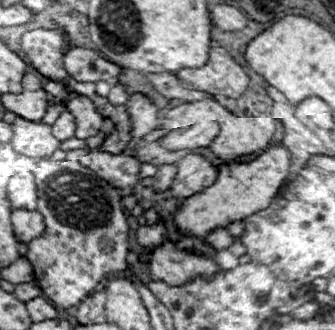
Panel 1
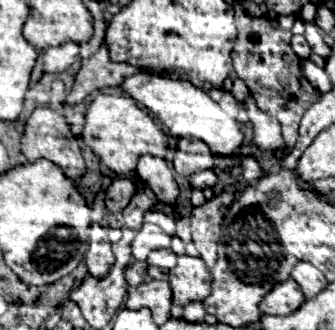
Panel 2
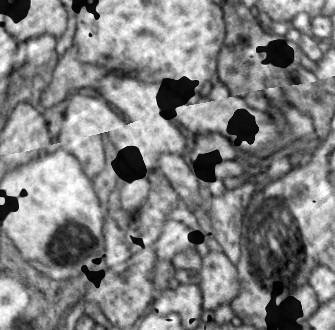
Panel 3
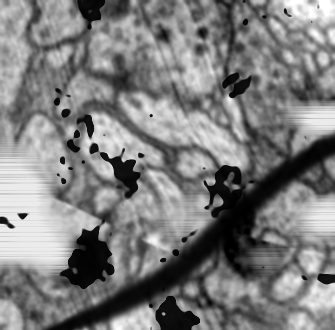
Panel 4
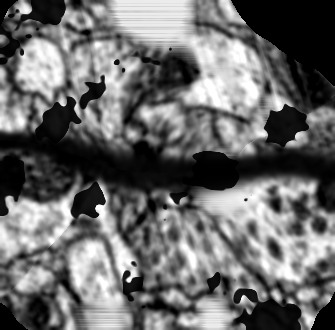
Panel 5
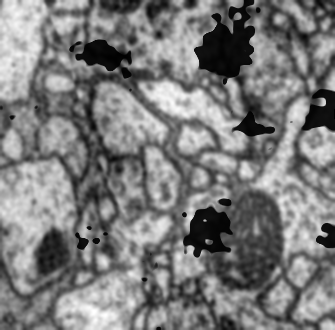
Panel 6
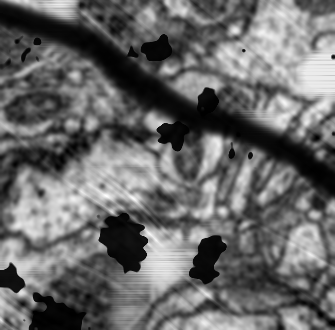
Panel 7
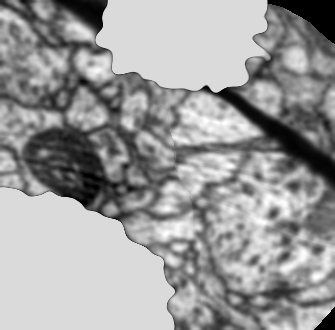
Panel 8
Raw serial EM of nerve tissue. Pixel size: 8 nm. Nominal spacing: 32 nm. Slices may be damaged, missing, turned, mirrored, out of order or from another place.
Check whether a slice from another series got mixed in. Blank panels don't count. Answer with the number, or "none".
7

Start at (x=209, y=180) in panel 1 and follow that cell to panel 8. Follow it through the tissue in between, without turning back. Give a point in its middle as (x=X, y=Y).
(x=175, y=196)

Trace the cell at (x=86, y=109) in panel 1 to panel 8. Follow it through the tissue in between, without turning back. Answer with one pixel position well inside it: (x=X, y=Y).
(x=133, y=109)

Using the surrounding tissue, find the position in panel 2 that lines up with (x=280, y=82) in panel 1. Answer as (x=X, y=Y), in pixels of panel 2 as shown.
(x=23, y=75)

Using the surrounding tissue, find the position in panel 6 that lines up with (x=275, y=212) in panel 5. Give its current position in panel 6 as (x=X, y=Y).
(x=168, y=21)

